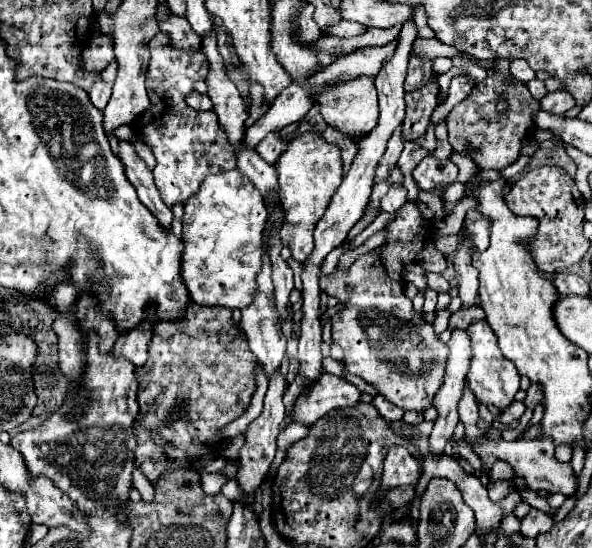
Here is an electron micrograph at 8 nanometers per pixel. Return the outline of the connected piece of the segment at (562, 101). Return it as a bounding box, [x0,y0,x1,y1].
[541,90,575,114]

